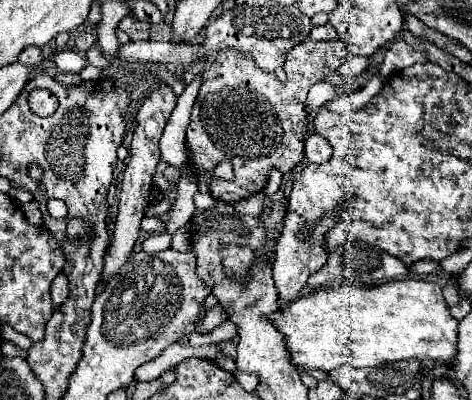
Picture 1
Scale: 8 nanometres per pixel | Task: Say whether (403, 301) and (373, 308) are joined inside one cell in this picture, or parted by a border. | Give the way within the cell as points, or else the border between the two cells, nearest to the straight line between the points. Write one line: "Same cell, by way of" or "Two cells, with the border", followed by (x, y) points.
Same cell, by way of (387, 308)

